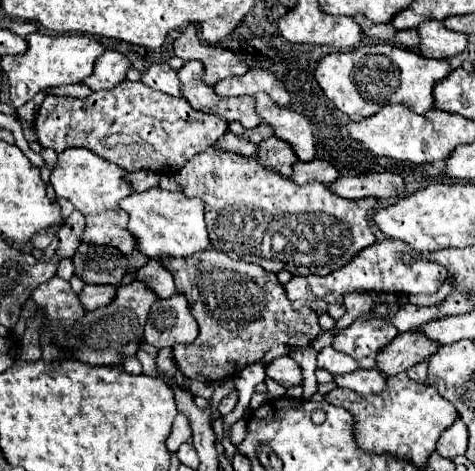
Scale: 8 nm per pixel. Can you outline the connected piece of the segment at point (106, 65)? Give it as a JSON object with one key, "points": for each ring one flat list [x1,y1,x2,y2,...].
{"points":[[107,50,99,58,99,62,95,62,95,70,93,70,91,78,87,78,87,86,91,90,113,88,113,86,117,86,119,82,125,80,129,68,131,68,131,62,125,54]]}

